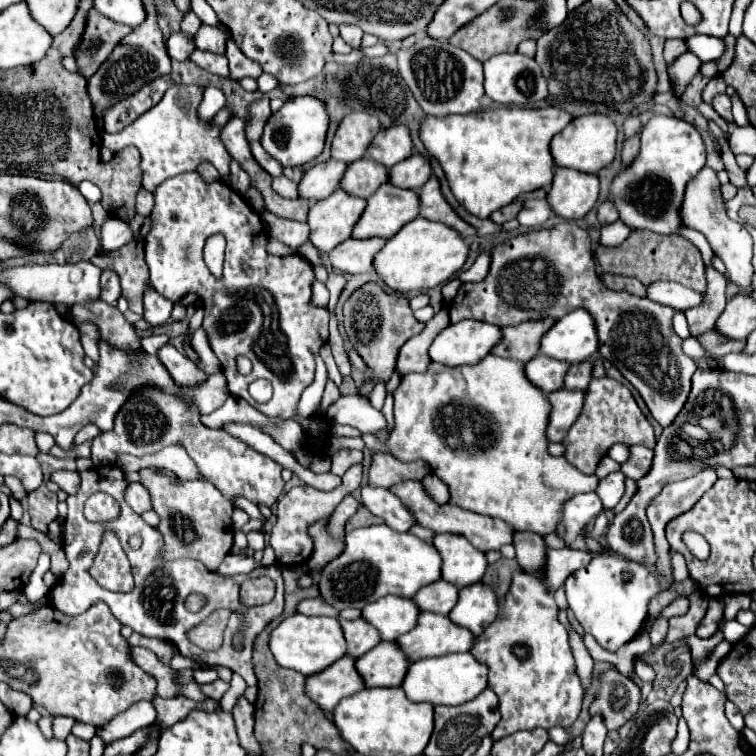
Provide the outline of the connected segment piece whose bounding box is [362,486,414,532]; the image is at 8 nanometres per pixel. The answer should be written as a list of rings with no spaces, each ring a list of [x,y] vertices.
[[[364,486],[362,488],[362,504],[374,514],[384,520],[386,526],[398,532],[408,532],[408,528],[414,524],[412,514],[406,510],[406,506],[386,488],[374,488]]]

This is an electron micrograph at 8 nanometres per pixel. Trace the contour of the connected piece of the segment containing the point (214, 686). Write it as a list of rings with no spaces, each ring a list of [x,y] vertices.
[[[216,680],[216,682],[210,684],[202,684],[200,687],[202,692],[204,692],[208,698],[212,698],[212,700],[220,700],[222,694],[230,688],[230,684],[226,684],[226,682],[222,682],[222,680]]]

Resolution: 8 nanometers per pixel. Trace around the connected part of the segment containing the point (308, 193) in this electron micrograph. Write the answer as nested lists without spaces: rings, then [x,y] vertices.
[[[328,160],[324,164],[314,164],[308,168],[298,182],[298,198],[318,202],[328,198],[338,188],[338,182],[346,170],[344,162],[338,160]]]

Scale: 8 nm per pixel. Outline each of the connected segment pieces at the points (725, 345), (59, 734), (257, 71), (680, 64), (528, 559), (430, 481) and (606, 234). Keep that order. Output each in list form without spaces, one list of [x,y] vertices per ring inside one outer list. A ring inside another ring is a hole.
[[[712,330],[698,334],[696,340],[702,344],[706,358],[722,358],[726,354],[740,352],[744,348],[744,340],[728,340],[728,338],[722,338],[720,334],[716,334]]]
[[[56,716],[54,722],[52,722],[52,732],[54,732],[54,738],[58,740],[66,740],[66,736],[70,734],[70,728],[72,728],[74,720],[72,718],[66,718],[66,716]]]
[[[226,30],[228,34],[228,40],[226,40],[226,58],[230,60],[230,78],[232,80],[240,80],[244,76],[250,76],[250,78],[258,78],[262,74],[262,68],[258,66],[258,62],[252,62],[248,60],[240,48],[236,46],[236,42],[232,40],[230,32]]]
[[[690,52],[678,56],[674,62],[668,64],[668,74],[672,80],[672,92],[676,96],[676,100],[682,100],[682,92],[686,90],[686,86],[690,84],[690,80],[698,74],[698,60],[696,56],[692,56]]]
[[[516,532],[516,540],[512,544],[516,548],[516,560],[520,562],[520,566],[536,570],[534,574],[538,574],[546,558],[544,554],[546,546],[544,546],[542,536],[534,532]]]
[[[428,474],[428,476],[424,476],[424,480],[422,480],[422,484],[424,484],[424,488],[426,488],[426,492],[438,502],[438,504],[446,504],[448,500],[450,500],[450,492],[448,492],[448,486],[438,478],[438,476],[434,476],[434,474]]]
[[[616,220],[614,224],[600,228],[600,244],[602,246],[618,246],[618,244],[622,244],[624,238],[628,238],[628,234],[630,234],[630,228],[624,226],[620,220]]]

